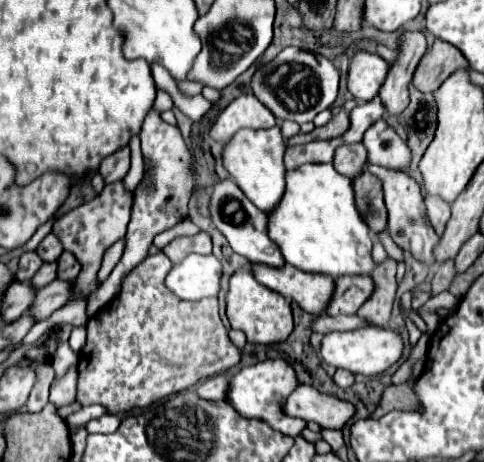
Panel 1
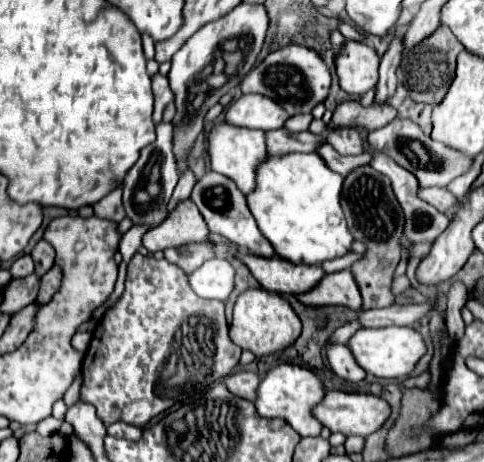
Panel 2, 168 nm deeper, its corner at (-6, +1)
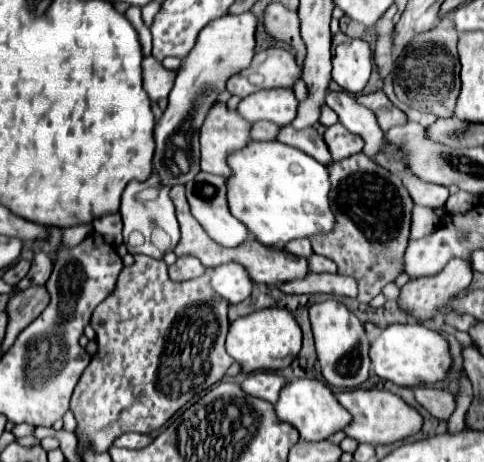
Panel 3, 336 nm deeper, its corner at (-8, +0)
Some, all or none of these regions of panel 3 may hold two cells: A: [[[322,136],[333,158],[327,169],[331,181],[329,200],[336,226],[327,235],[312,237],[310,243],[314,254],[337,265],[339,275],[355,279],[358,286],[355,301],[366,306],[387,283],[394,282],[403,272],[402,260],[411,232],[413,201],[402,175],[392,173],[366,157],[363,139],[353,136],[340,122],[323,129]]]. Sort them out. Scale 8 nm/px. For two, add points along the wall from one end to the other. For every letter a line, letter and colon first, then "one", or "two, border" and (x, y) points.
A: two, border (362, 152), (360, 151), (352, 156), (333, 161)

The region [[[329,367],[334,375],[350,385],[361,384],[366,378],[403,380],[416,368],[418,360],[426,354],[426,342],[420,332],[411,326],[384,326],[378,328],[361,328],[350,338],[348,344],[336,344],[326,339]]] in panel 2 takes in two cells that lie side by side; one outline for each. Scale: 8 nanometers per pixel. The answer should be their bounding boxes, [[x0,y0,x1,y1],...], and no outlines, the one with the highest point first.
[[348,326,427,381],[323,339,368,385]]

